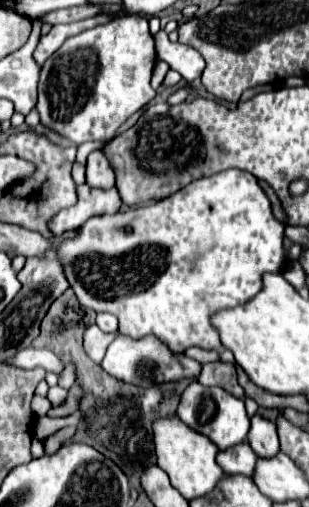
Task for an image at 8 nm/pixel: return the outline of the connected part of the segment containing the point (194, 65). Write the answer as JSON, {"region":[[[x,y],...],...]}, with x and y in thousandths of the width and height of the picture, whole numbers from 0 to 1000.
{"region":[[[518,59],[498,79],[511,114],[531,118],[557,138],[576,138],[595,158],[628,158],[634,146],[654,146],[660,114],[621,91],[602,91],[589,83],[550,83],[531,59]]]}

